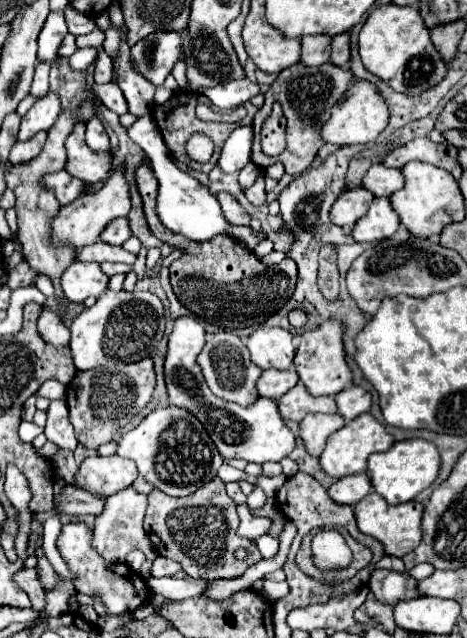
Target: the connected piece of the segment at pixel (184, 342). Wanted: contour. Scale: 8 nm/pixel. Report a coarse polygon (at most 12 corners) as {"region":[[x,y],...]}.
{"region":[[204,327],[168,337],[170,405],[190,411],[224,459],[266,463],[296,445],[272,399],[218,399],[198,365]]}

